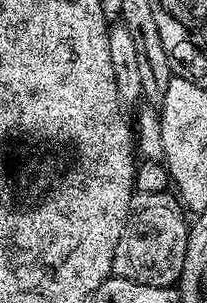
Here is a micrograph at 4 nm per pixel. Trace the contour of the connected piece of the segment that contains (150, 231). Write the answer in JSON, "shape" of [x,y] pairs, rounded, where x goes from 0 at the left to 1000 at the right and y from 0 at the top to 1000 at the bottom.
{"shape":[[[816,627],[652,640],[628,670],[609,749],[580,769],[580,795],[560,809],[546,904],[676,941],[841,947],[889,888],[903,772],[903,700]]]}

